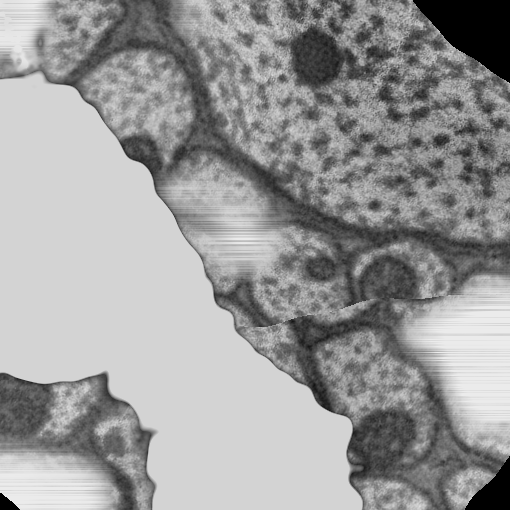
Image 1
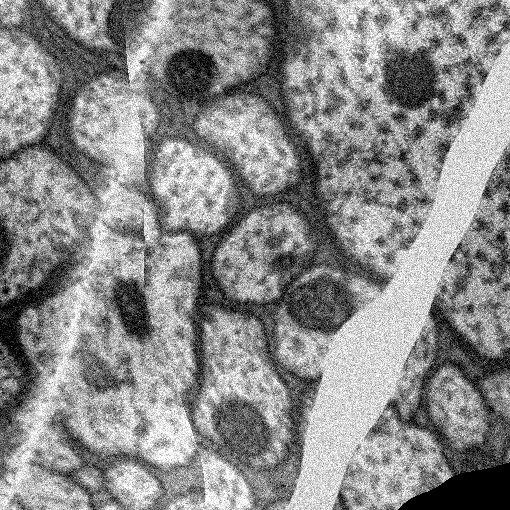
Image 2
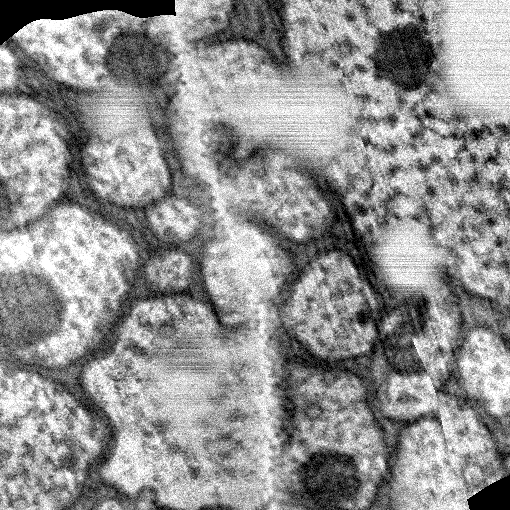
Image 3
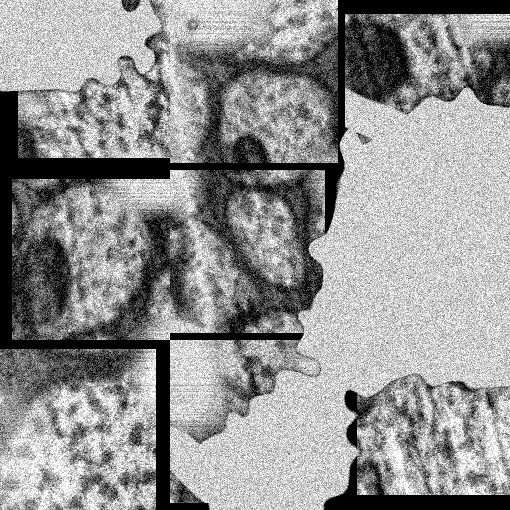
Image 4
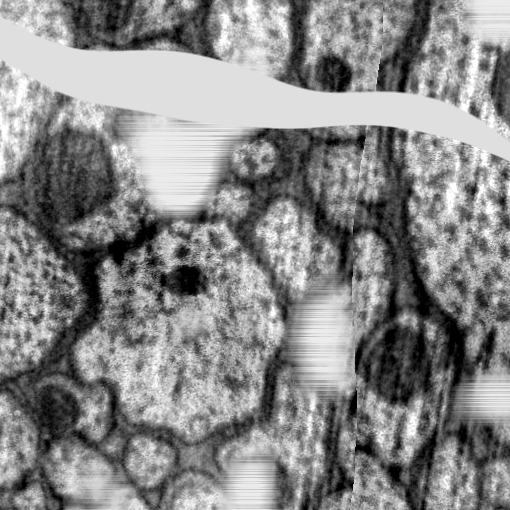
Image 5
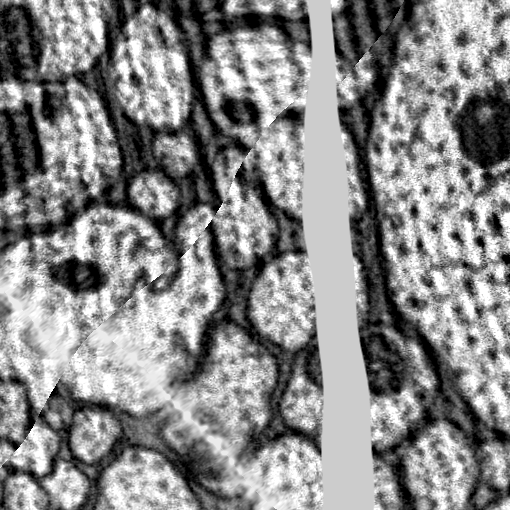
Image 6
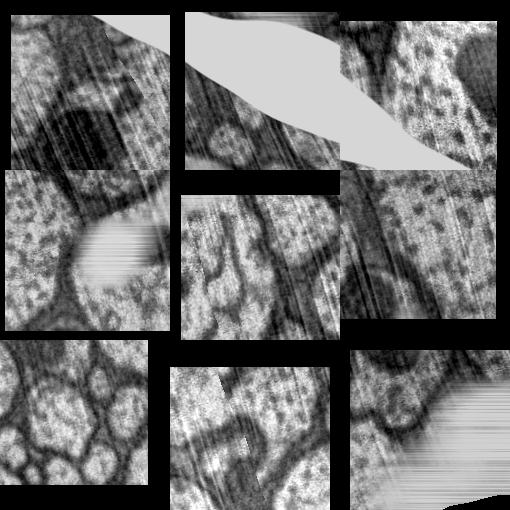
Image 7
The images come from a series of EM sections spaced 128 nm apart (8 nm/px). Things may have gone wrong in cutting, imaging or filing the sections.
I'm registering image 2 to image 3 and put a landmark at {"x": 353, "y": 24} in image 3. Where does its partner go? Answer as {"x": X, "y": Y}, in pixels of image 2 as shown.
{"x": 364, "y": 24}

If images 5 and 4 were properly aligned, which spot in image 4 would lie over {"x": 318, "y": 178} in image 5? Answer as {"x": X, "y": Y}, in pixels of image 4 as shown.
{"x": 237, "y": 216}

